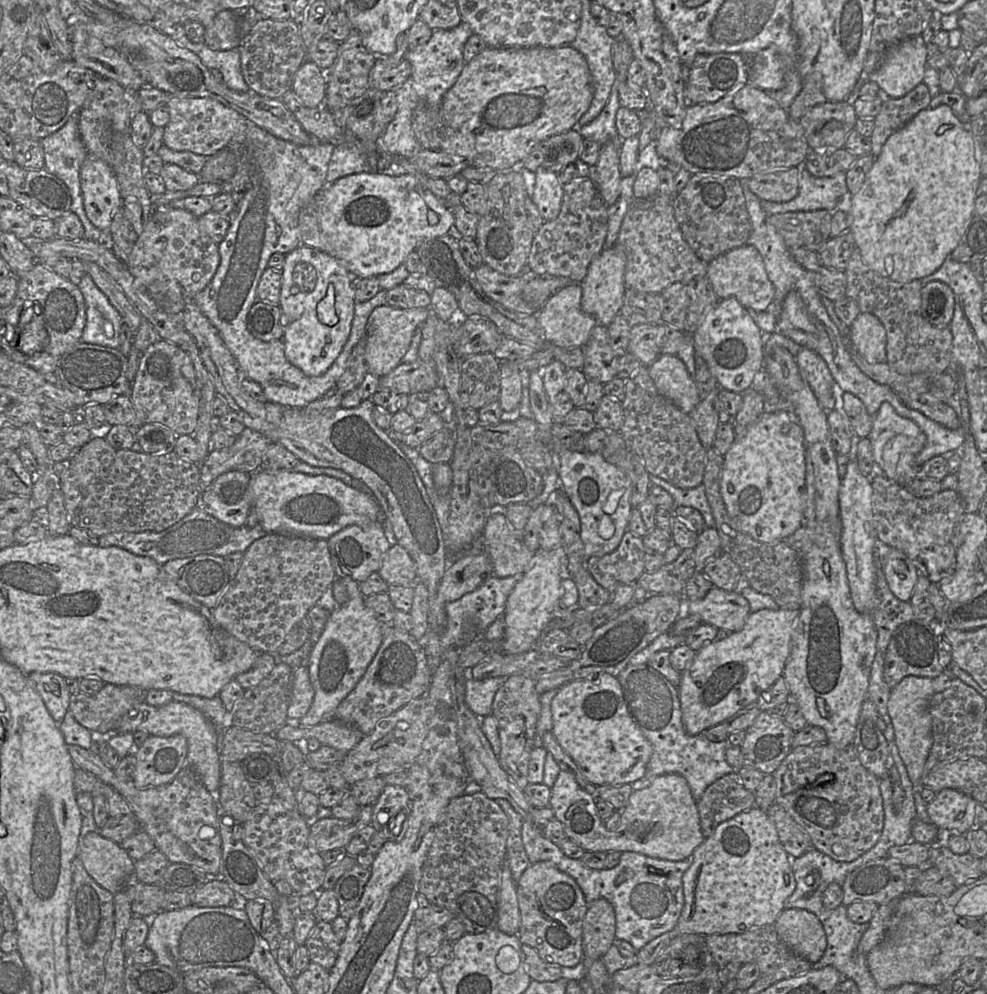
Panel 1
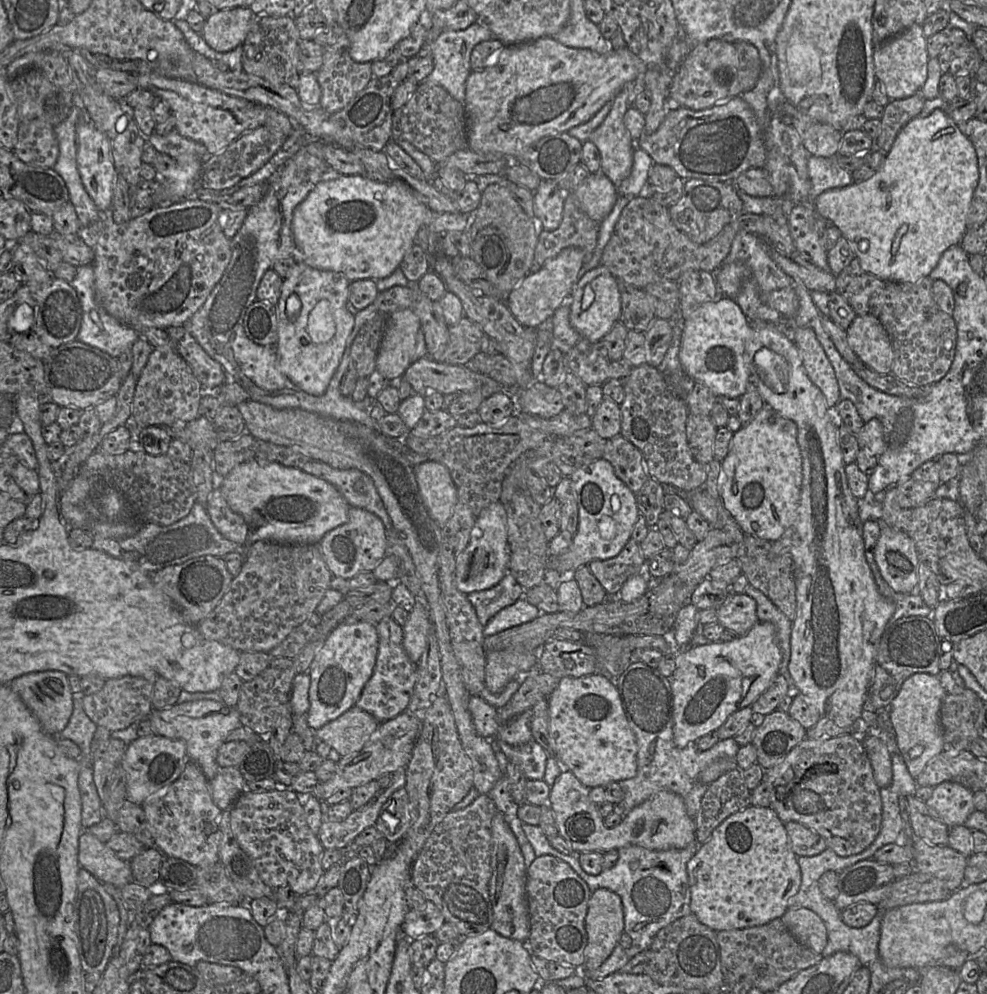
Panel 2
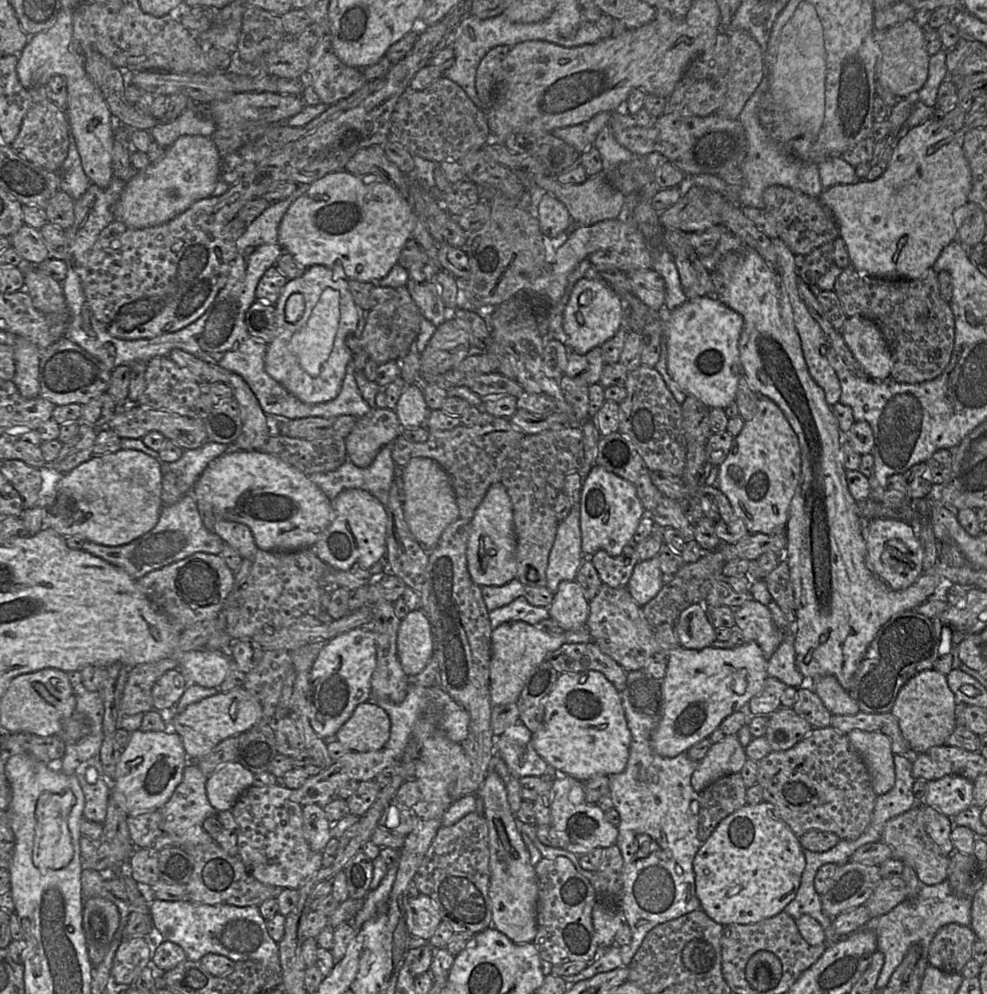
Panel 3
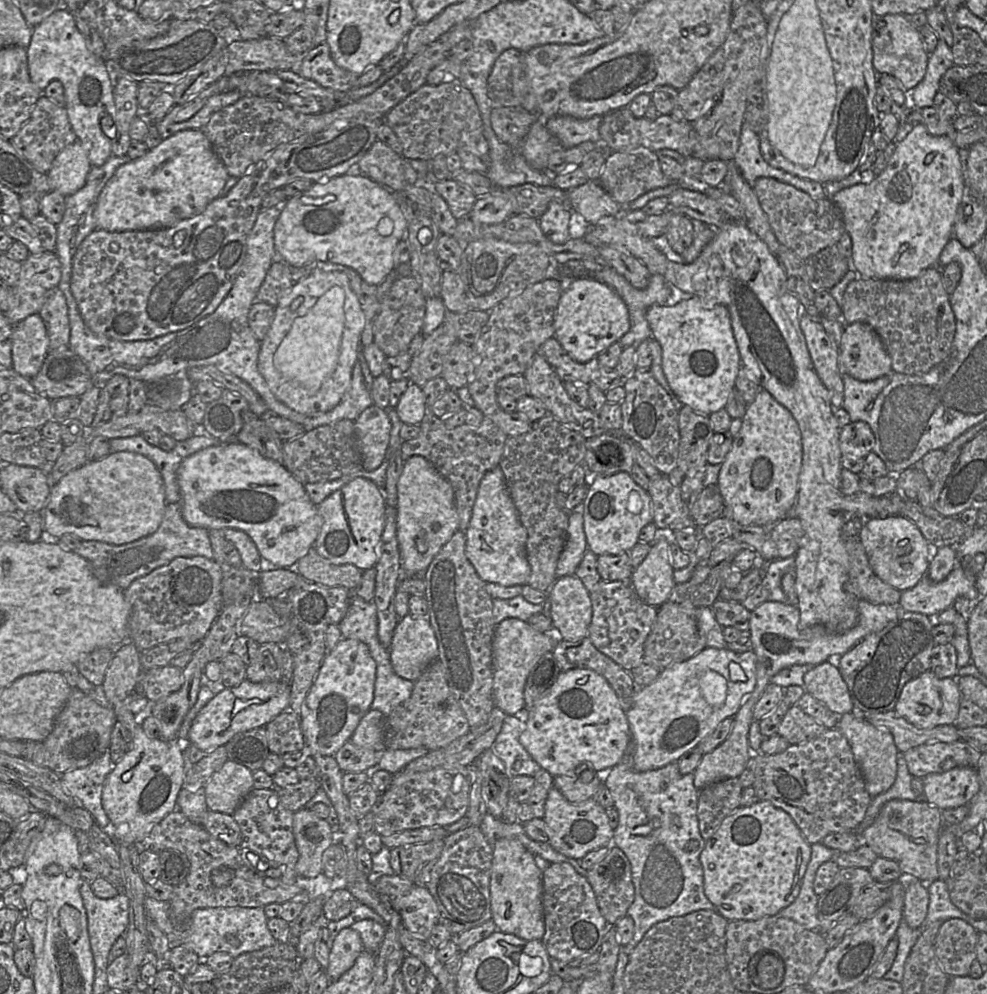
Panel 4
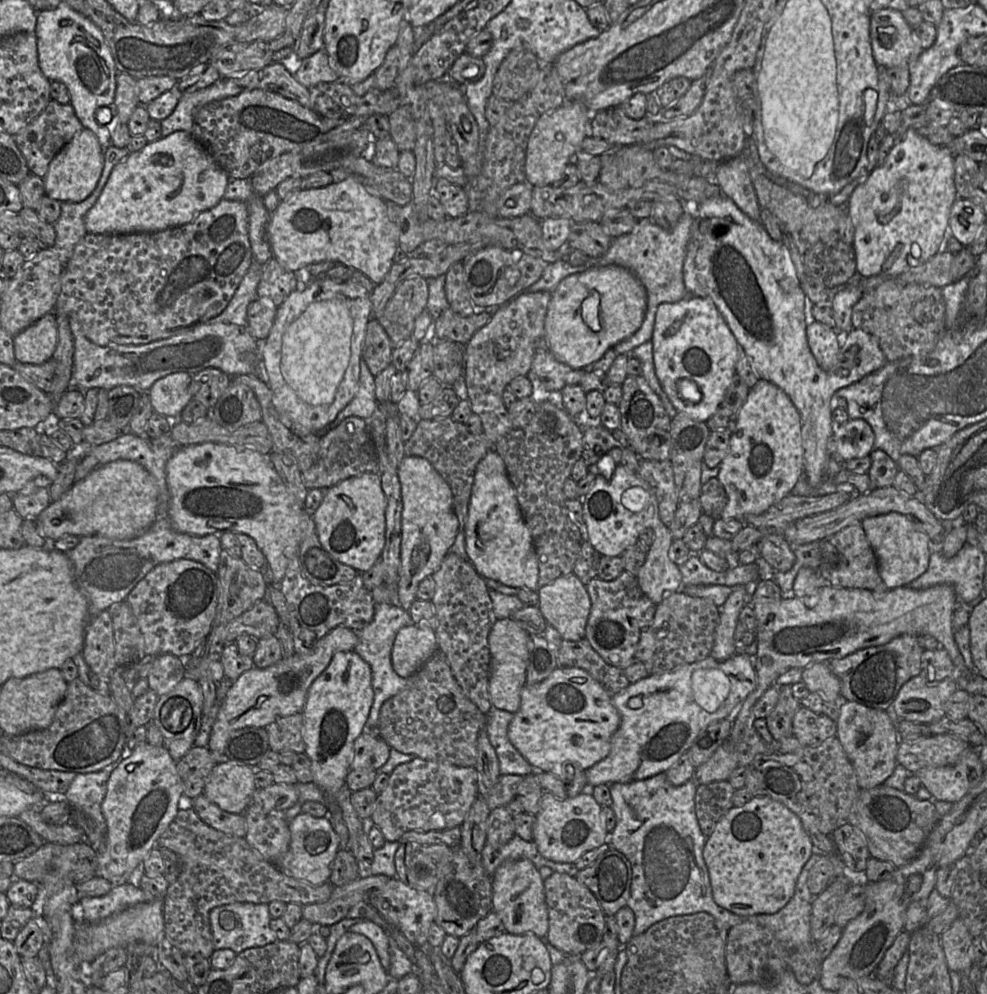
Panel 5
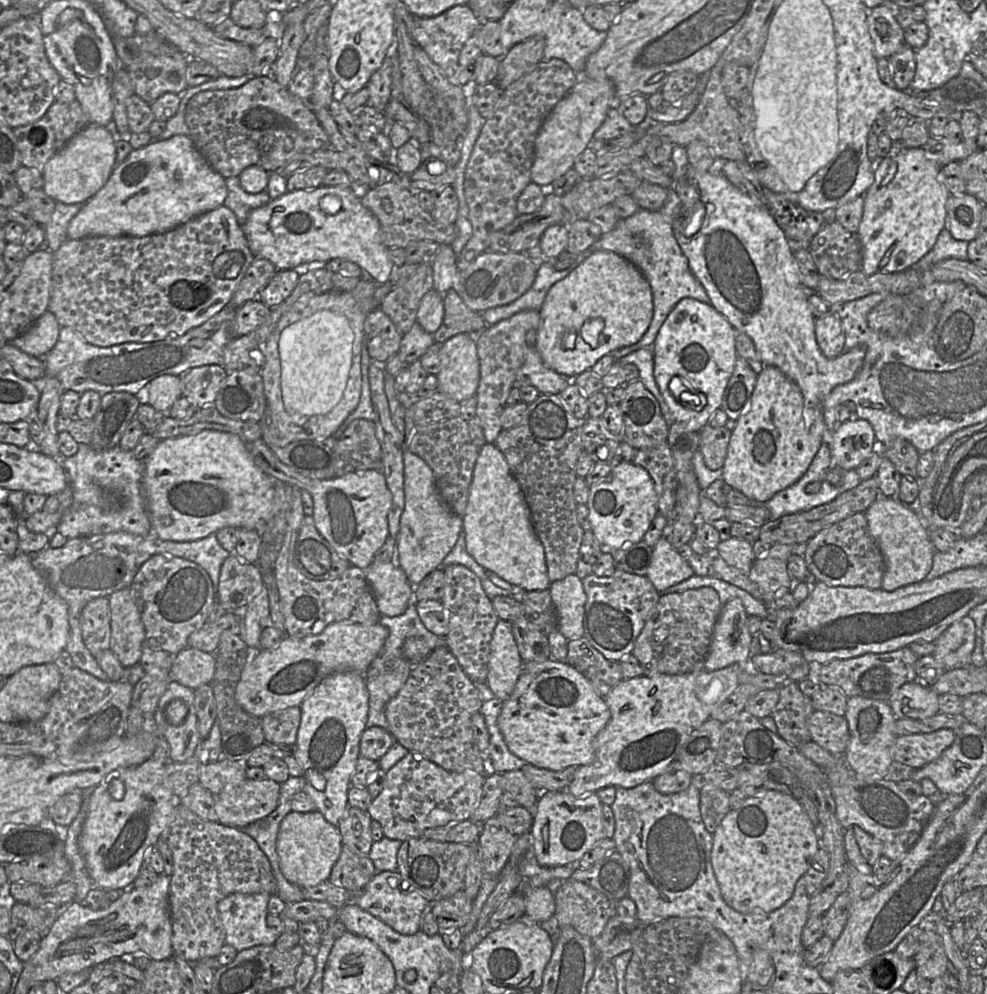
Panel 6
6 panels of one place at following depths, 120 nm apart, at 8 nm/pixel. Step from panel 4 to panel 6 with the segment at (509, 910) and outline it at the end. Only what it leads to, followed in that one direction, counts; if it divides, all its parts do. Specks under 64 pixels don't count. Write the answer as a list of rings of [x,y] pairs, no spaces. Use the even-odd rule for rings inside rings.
[[[524,881],[517,891],[523,894],[525,915],[533,922],[541,923],[554,915],[554,892],[551,892],[548,887],[531,887]]]

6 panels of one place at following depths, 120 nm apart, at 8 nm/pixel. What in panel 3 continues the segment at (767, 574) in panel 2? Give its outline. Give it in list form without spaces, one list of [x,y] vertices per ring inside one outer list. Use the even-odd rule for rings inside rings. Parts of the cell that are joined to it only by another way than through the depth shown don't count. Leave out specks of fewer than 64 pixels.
[[[781,562],[765,578],[767,589],[790,623],[796,622],[794,590],[788,562]]]

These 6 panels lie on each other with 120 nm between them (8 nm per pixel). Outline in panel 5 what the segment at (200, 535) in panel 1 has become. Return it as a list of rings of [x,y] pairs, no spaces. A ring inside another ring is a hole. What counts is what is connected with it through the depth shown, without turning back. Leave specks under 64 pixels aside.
[[[169,517],[156,520],[141,536],[129,540],[116,540],[99,535],[84,536],[78,544],[63,552],[70,560],[78,589],[88,600],[90,619],[113,603],[126,600],[135,585],[155,566],[178,559],[200,562],[215,574],[218,571],[222,547],[219,536],[196,536],[176,531]]]

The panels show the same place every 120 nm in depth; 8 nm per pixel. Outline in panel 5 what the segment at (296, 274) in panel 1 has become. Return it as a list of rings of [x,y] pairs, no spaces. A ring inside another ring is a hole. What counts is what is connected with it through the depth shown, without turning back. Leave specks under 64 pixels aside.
[[[312,278],[311,283],[303,291],[293,291],[284,302],[277,307],[274,323],[265,340],[257,340],[257,355],[263,362],[268,375],[268,386],[272,392],[273,402],[284,422],[290,422],[291,426],[302,434],[315,433],[330,424],[355,397],[359,388],[360,359],[362,345],[366,337],[367,324],[371,319],[372,303],[370,294],[357,283],[337,283],[329,278]]]

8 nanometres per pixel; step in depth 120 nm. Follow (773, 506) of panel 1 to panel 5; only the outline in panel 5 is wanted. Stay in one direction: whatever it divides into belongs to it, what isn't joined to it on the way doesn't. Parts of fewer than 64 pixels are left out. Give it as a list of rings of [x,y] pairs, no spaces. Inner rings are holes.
[[[759,379],[750,389],[740,410],[735,431],[731,433],[728,452],[720,464],[718,479],[727,493],[728,501],[722,519],[743,520],[746,515],[759,515],[791,493],[804,472],[804,450],[799,412],[789,396],[774,383]]]

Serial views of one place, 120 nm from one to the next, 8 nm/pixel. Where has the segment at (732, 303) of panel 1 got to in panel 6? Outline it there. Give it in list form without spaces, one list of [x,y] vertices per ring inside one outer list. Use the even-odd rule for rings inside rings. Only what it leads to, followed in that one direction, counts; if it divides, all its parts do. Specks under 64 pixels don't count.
[[[683,298],[675,305],[662,324],[652,346],[652,351],[654,355],[654,378],[675,421],[686,424],[687,429],[691,431],[701,431],[709,423],[715,411],[720,409],[724,391],[734,371],[737,360],[736,330],[711,304],[693,298]],[[674,376],[679,376],[683,384],[688,386],[688,390],[694,394],[698,395],[701,392],[706,396],[707,403],[701,410],[694,410],[692,405],[696,403],[693,401],[691,403],[682,401],[682,404],[676,401],[669,388],[669,382]]]

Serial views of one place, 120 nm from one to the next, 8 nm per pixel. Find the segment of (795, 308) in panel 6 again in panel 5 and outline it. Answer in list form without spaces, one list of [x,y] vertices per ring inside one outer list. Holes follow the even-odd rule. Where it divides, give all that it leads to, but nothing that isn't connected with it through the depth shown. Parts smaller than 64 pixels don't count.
[[[724,195],[698,204],[698,215],[694,218],[690,229],[684,260],[684,285],[690,295],[708,299],[716,306],[746,353],[759,379],[768,380],[780,387],[795,405],[801,420],[804,472],[810,485],[817,486],[824,477],[829,459],[828,443],[834,434],[832,395],[838,389],[851,385],[880,369],[887,360],[875,336],[853,328],[847,333],[846,340],[840,347],[835,368],[824,371],[818,365],[808,344],[804,312],[806,295],[787,247],[783,242],[773,240],[759,221],[749,218]],[[785,277],[791,278],[794,282],[794,289],[791,292],[785,292],[780,285]]]

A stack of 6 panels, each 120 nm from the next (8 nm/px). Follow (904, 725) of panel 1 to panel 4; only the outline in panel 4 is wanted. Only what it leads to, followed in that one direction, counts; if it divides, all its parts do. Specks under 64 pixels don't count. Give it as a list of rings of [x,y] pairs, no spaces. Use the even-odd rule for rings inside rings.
[[[926,671],[907,682],[893,709],[909,723],[922,729],[953,724],[957,718],[962,695],[955,678],[938,678]]]

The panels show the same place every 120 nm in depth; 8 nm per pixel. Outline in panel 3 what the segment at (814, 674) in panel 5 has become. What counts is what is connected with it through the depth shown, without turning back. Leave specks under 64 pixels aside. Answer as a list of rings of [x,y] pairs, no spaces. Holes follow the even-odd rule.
[[[828,675],[814,679],[813,690],[832,715],[855,715],[860,712],[858,704],[835,676]]]

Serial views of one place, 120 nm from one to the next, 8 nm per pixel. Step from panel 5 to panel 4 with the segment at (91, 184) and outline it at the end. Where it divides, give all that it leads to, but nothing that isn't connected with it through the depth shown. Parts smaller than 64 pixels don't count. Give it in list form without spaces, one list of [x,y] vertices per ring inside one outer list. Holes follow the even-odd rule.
[[[76,140],[66,146],[52,162],[47,172],[50,191],[69,196],[81,189],[92,165],[83,144]]]

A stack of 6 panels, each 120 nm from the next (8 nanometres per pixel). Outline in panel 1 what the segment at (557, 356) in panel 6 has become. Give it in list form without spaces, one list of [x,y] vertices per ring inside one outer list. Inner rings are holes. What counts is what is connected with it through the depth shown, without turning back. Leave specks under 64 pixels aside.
[[[615,244],[604,248],[590,262],[586,276],[579,284],[582,288],[581,309],[596,318],[598,324],[606,327],[620,314],[626,290],[625,284],[626,253],[623,248]]]

